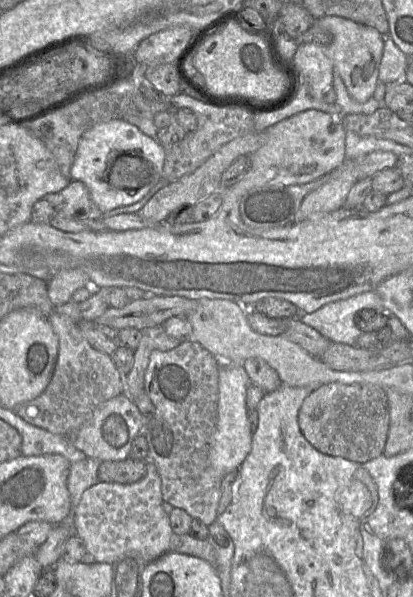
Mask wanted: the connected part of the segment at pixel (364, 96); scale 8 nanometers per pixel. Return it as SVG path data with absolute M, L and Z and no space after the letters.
M326 16L315 20L318 20L319 26L333 34L333 42L328 47L322 48L332 60L334 71L342 78L350 96L356 102L365 103L372 98L379 83L379 66L383 55L385 37L372 27L339 16Z

